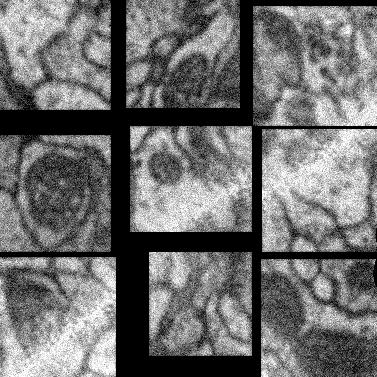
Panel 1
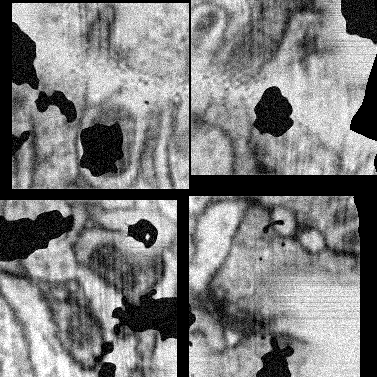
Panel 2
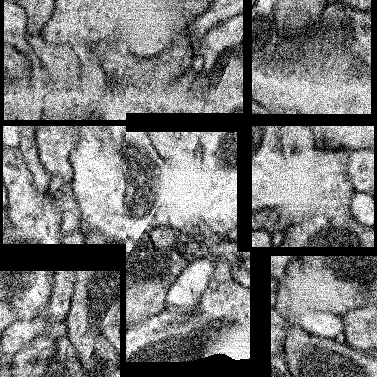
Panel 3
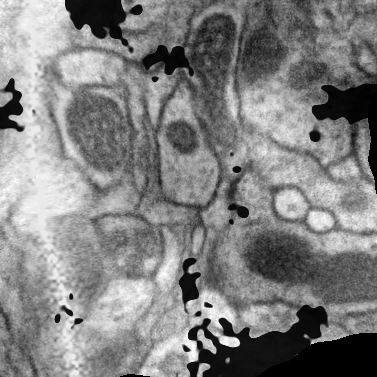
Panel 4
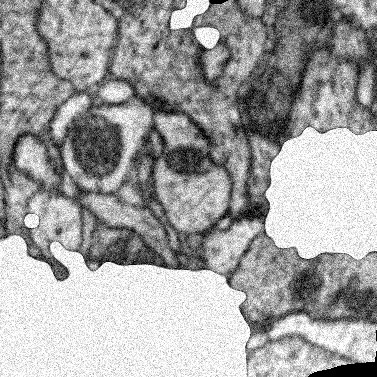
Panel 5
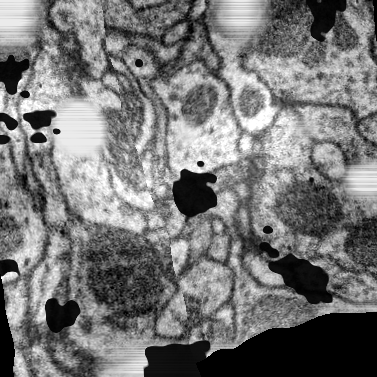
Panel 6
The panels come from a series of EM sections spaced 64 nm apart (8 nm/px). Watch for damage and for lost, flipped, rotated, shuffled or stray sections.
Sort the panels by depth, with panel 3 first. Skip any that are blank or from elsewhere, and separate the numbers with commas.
3, 6, 1, 4, 2, 5

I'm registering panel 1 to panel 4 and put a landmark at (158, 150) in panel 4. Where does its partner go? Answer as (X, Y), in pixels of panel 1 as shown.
(134, 184)

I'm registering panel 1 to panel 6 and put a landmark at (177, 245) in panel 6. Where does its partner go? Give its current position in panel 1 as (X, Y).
(156, 289)

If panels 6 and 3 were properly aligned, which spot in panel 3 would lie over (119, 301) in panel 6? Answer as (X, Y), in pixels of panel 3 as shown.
(131, 272)

